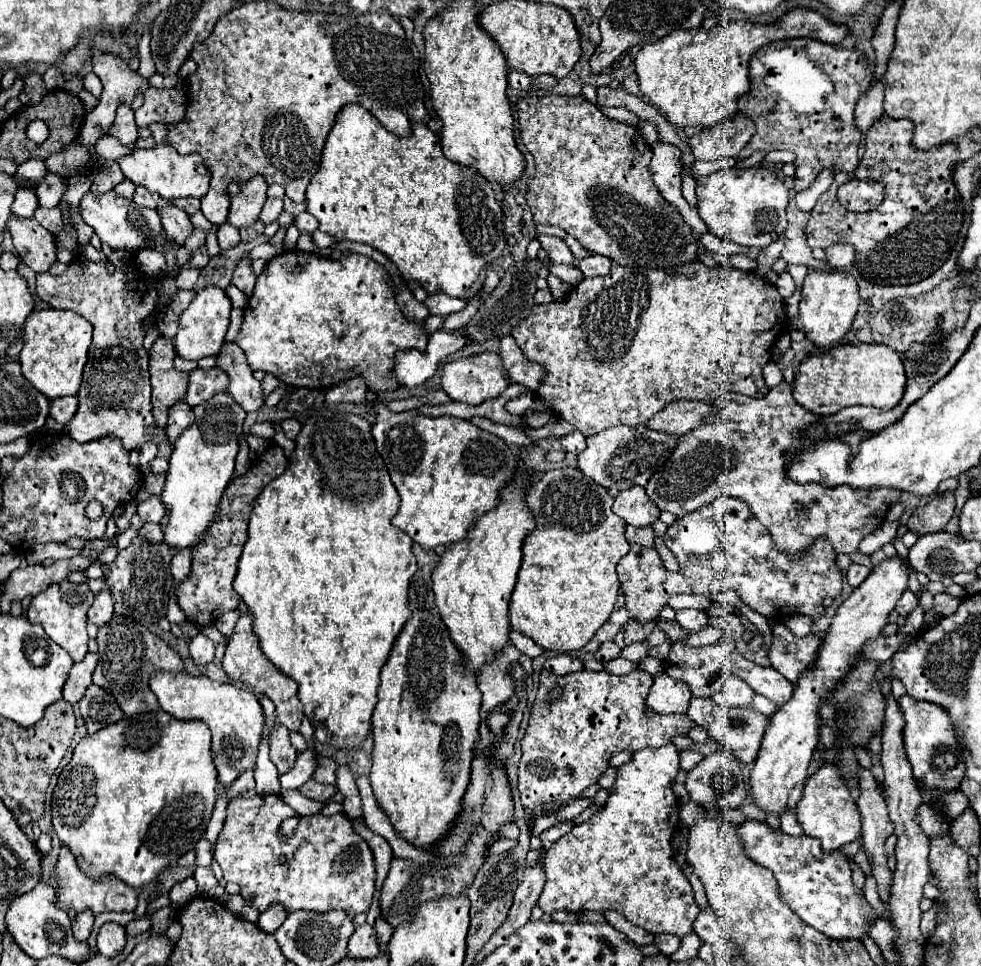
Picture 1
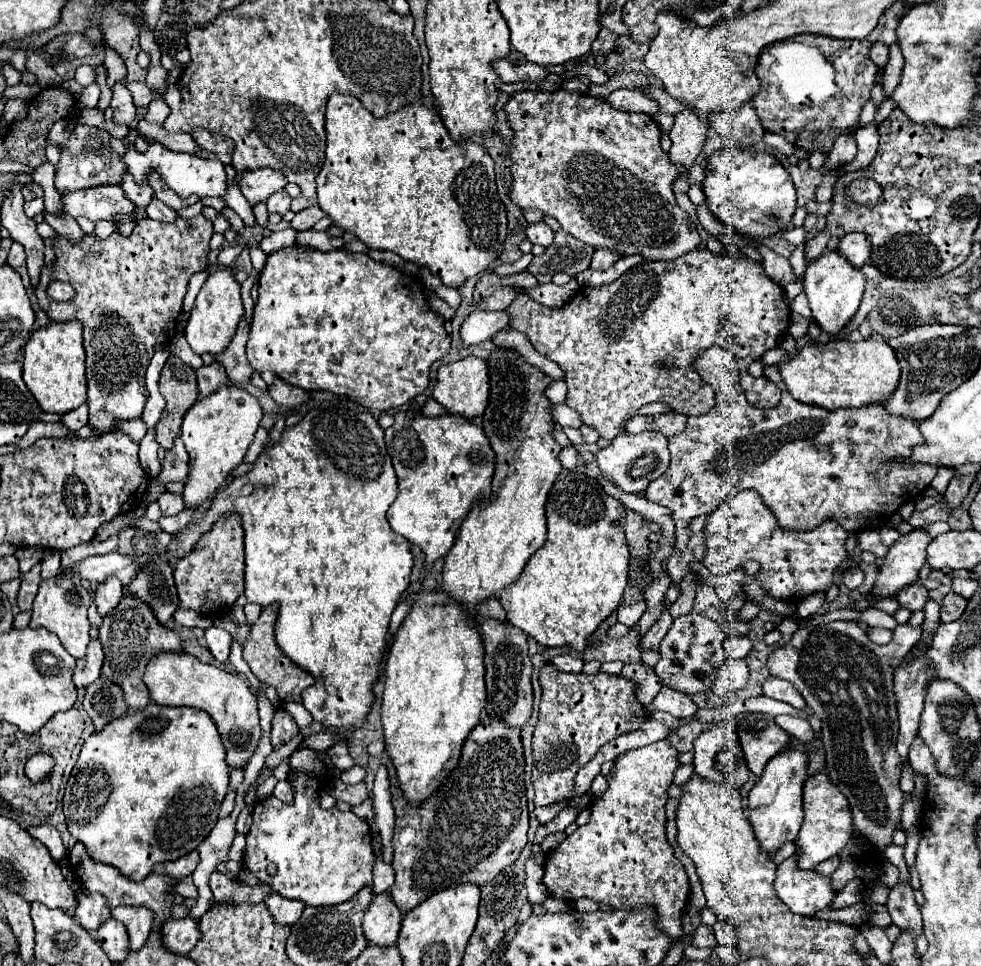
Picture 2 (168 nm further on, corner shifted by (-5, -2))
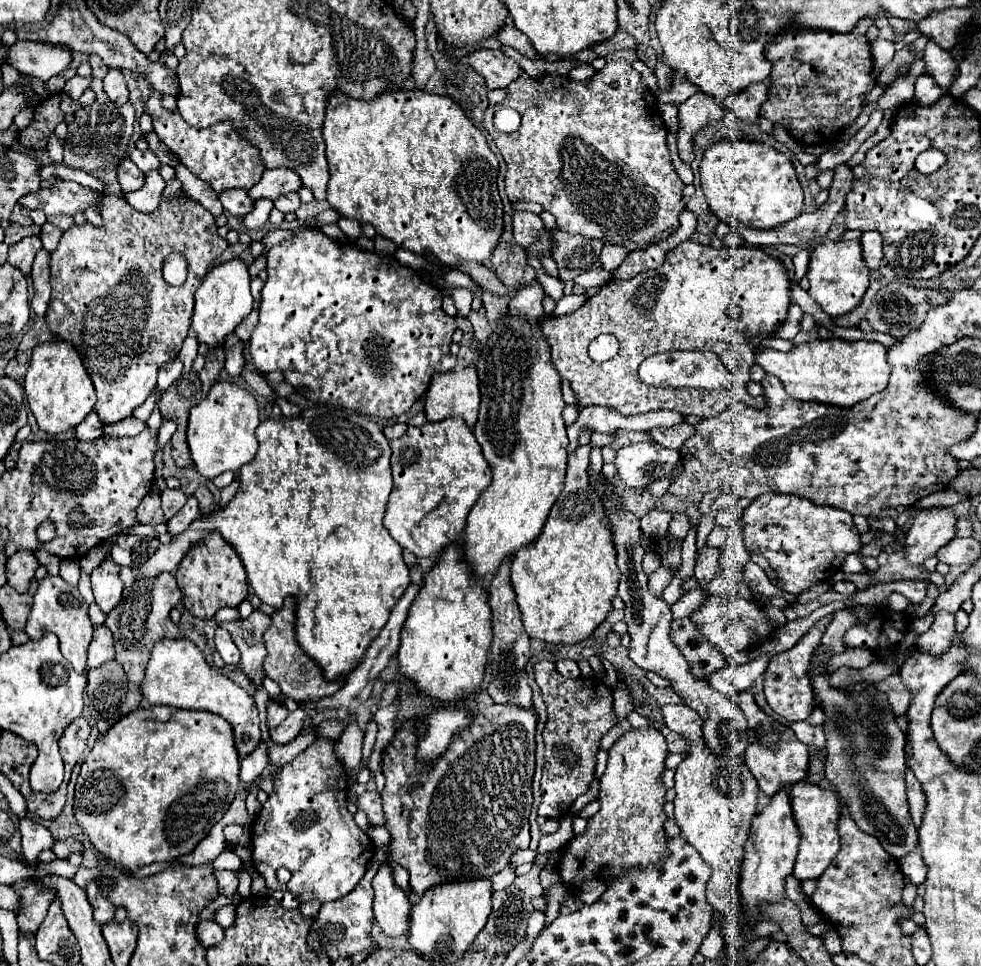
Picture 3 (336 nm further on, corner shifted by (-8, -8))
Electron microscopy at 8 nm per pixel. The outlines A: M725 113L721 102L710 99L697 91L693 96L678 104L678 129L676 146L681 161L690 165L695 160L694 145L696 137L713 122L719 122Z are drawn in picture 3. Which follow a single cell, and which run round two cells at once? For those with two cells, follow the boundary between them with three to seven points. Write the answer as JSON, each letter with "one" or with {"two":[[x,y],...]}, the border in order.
{"A":"one"}

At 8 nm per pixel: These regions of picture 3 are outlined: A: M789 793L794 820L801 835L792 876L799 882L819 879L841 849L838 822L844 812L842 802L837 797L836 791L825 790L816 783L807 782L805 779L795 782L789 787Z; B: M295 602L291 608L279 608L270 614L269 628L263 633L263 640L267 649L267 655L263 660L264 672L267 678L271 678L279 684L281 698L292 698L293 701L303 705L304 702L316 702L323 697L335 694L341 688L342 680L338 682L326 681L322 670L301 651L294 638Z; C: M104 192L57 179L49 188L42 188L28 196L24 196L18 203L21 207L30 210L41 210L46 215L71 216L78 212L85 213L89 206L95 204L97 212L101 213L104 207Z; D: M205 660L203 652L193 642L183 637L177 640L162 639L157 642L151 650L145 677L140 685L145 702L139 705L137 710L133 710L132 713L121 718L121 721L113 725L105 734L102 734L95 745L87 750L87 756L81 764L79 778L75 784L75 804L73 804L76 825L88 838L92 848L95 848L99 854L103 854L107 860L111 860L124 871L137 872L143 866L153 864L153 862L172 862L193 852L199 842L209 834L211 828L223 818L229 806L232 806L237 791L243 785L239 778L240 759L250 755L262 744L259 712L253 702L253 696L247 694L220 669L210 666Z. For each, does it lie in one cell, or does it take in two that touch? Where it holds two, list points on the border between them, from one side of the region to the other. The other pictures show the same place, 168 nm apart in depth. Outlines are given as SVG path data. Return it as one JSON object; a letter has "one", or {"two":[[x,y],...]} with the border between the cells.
{"A":"one","B":"one","C":"one","D":{"two":[[145,702],[212,711],[220,715],[232,730],[234,747],[240,758]]}}

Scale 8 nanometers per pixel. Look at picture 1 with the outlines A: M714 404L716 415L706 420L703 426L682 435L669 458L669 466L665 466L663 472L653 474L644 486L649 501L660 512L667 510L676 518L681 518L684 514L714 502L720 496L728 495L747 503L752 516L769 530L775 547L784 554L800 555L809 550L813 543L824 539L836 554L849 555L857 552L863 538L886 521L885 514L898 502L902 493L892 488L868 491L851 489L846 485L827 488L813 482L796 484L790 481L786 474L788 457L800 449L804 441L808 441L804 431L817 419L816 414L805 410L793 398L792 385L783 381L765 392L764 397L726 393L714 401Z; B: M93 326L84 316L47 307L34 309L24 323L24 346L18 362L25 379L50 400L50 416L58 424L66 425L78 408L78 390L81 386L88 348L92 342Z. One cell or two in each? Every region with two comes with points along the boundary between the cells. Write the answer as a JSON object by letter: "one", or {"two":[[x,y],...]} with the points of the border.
{"A":"one","B":{"two":[[77,395],[54,397],[50,401]]}}

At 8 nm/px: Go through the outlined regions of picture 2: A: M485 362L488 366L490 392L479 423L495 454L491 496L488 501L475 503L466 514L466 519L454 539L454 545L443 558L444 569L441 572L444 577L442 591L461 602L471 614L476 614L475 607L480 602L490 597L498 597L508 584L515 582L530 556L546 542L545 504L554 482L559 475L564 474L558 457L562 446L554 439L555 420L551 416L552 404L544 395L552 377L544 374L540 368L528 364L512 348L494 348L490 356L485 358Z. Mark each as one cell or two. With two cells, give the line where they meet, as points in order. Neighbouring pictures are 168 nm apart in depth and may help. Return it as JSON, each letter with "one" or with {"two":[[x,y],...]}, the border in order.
{"A":"one"}

